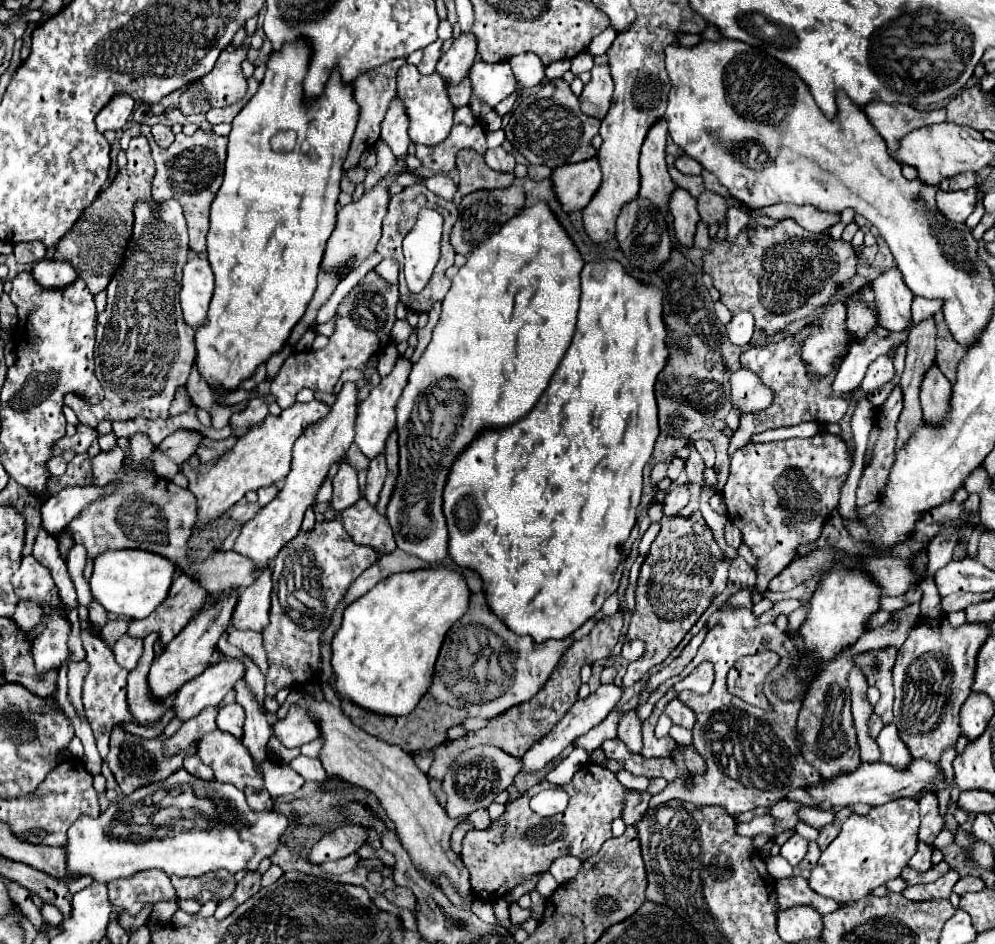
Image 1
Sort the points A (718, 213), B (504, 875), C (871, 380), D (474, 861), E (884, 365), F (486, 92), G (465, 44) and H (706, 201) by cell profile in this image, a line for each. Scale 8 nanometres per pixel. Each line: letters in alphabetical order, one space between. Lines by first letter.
A H
B D
C E
F
G

